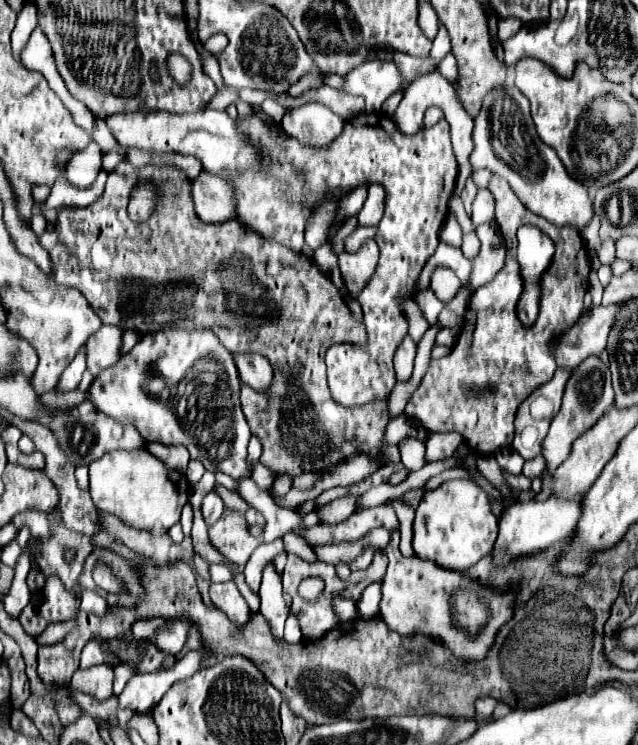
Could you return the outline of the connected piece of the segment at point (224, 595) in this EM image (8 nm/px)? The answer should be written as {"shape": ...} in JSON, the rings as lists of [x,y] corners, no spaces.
{"shape":[[[233,581],[213,583],[211,589],[209,589],[209,595],[211,595],[213,605],[217,605],[227,615],[231,615],[231,619],[235,619],[237,623],[245,623],[247,621],[249,605],[245,603],[243,595],[239,593],[239,589],[237,589],[237,585]]]}

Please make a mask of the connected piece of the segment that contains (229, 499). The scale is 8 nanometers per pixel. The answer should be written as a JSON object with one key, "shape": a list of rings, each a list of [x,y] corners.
{"shape":[[[216,484],[216,492],[225,498],[225,506],[245,513],[251,506],[236,492],[229,491],[222,485]]]}

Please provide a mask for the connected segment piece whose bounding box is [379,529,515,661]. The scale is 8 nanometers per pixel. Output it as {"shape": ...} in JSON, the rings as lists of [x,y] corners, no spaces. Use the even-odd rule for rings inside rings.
{"shape":[[[389,529],[391,539],[387,543],[387,547],[383,549],[383,553],[389,559],[387,565],[387,573],[383,579],[383,599],[381,599],[381,617],[385,619],[385,623],[403,633],[403,635],[411,635],[411,633],[425,633],[431,635],[435,639],[441,639],[457,657],[465,657],[465,659],[483,659],[487,653],[487,647],[491,645],[493,637],[497,635],[499,629],[513,616],[513,601],[515,595],[513,593],[497,593],[490,591],[490,595],[484,595],[486,607],[491,611],[492,616],[488,622],[482,627],[477,635],[467,633],[465,629],[460,629],[453,625],[451,619],[451,595],[455,589],[471,589],[475,582],[465,576],[461,576],[457,571],[451,569],[441,569],[437,563],[429,561],[429,559],[421,559],[419,555],[411,555],[411,557],[403,557],[399,550],[400,531],[397,529]]]}

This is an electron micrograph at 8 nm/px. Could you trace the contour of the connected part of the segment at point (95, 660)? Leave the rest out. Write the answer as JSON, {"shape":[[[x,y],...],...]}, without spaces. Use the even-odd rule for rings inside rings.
{"shape":[[[91,639],[85,647],[83,647],[79,668],[85,669],[93,665],[108,664],[108,665],[119,665],[119,659],[113,657],[113,655],[105,655],[105,649],[99,641]]]}

